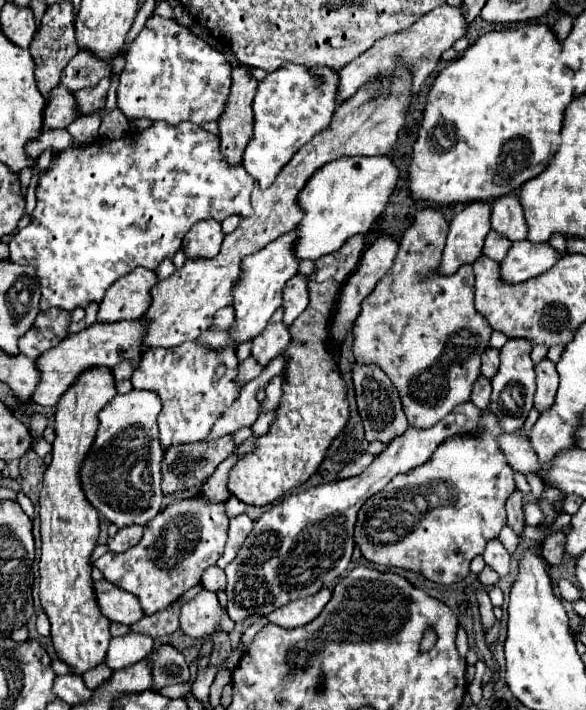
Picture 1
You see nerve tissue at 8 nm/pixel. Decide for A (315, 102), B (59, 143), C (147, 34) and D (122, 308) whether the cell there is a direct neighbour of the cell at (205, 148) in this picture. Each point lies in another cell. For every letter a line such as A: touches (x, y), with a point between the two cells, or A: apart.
A: touches (248, 173)
B: touches (64, 149)
C: touches (177, 123)
D: touches (123, 276)

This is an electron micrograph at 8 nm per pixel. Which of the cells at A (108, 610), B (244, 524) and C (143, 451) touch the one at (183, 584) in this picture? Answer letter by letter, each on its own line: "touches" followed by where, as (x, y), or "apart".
A: touches (128, 592)
B: touches (224, 543)
C: touches (151, 518)

